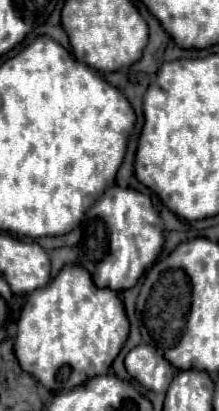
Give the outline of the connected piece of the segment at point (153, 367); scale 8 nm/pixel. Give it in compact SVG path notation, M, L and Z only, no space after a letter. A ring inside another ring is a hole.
M138 345L126 355L126 371L142 387L150 391L166 391L176 369L166 363L160 351L154 351L150 345Z

